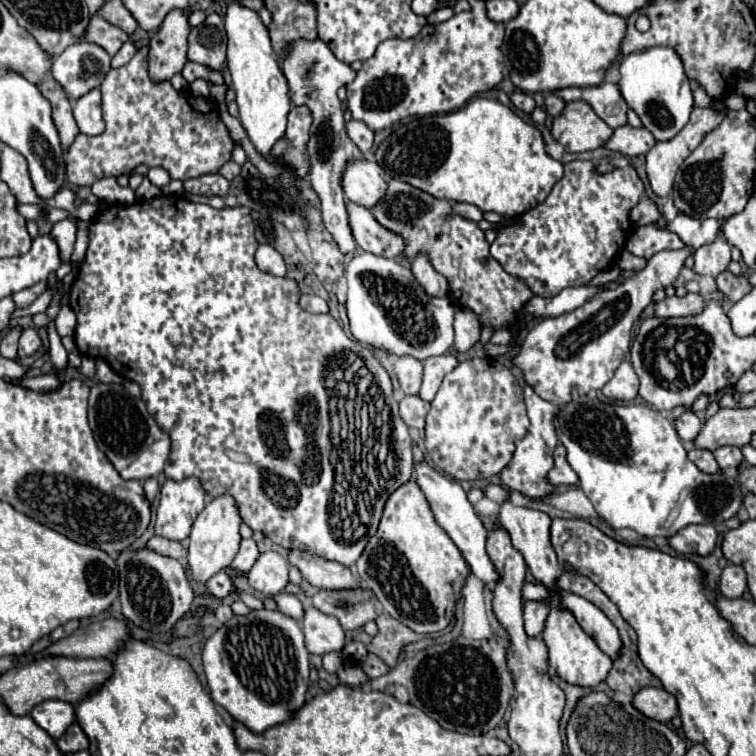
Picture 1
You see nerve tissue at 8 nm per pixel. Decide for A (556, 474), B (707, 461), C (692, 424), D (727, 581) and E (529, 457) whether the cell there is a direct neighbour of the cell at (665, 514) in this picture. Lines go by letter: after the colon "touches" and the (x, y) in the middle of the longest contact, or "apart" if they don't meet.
A: touches (569, 463)
B: touches (697, 466)
C: touches (678, 435)
D: apart
E: touches (553, 424)

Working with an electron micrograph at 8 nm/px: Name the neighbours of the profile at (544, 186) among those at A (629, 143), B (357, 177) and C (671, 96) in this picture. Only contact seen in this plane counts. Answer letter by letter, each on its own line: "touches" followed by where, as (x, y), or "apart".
A: apart
B: touches (380, 166)
C: apart

